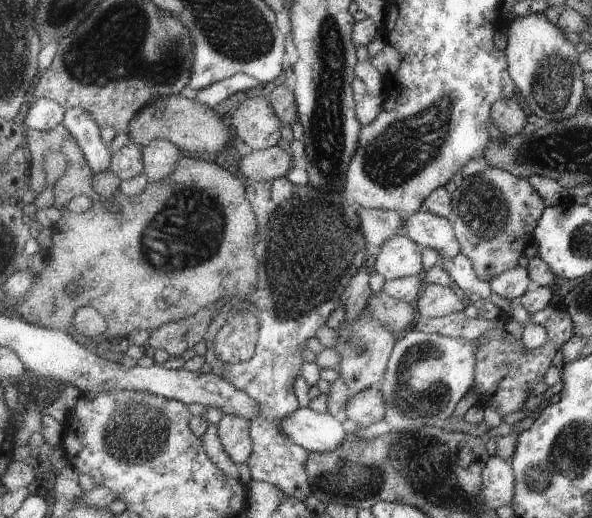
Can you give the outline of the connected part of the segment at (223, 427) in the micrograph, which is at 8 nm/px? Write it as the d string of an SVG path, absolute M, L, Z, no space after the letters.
M223 415L218 423L218 437L224 451L236 464L247 463L253 455L251 421L237 415Z

